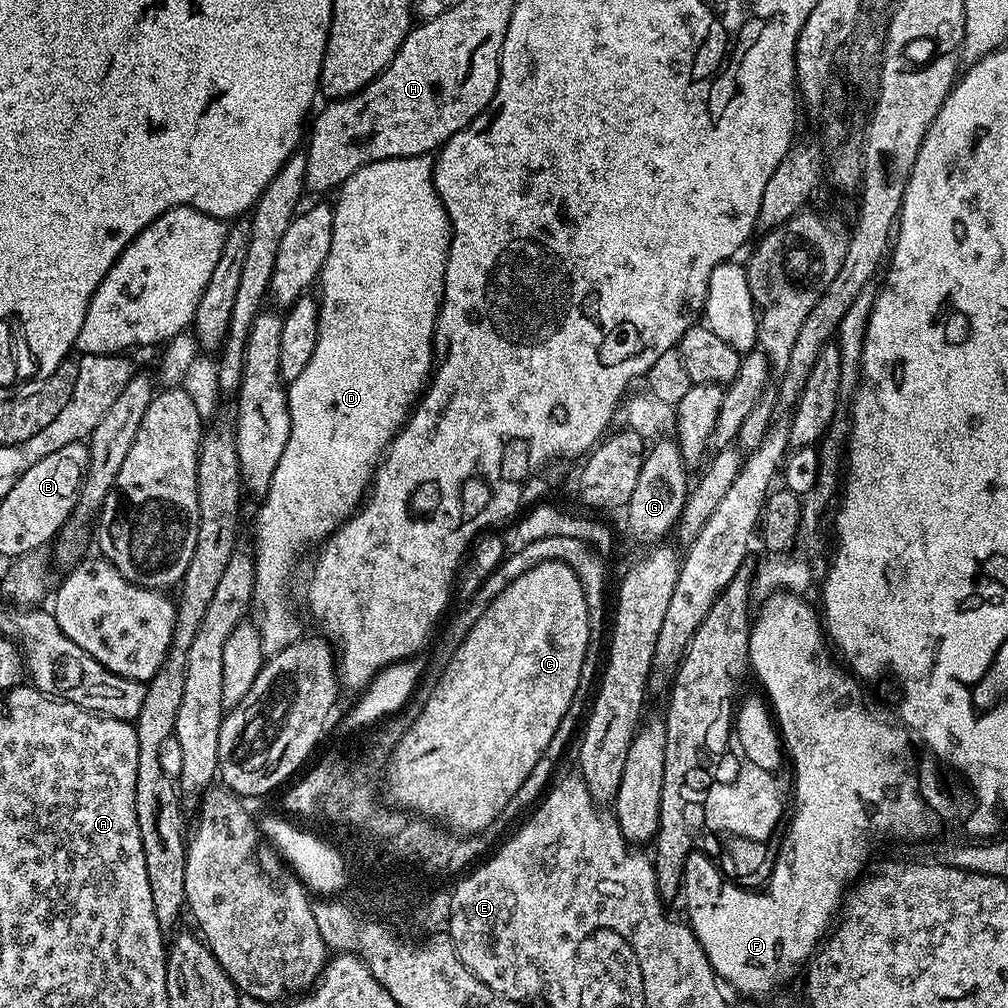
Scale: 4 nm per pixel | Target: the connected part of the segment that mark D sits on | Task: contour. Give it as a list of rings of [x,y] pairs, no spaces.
[[[431,155],[427,156],[407,156],[406,158],[390,158],[389,160],[379,160],[373,164],[362,166],[357,172],[352,175],[345,184],[340,185],[338,195],[340,197],[334,200],[334,207],[332,213],[334,214],[334,226],[332,227],[332,237],[330,238],[330,254],[326,258],[324,268],[320,272],[320,279],[318,281],[318,289],[320,288],[321,296],[318,296],[318,319],[316,322],[316,333],[318,334],[318,342],[314,346],[314,355],[310,357],[310,363],[307,364],[306,370],[302,370],[302,374],[298,374],[298,378],[294,378],[287,385],[286,391],[288,394],[288,409],[290,410],[290,438],[286,442],[286,450],[282,450],[282,458],[278,458],[278,467],[274,470],[274,478],[270,478],[270,486],[268,487],[268,495],[263,497],[260,508],[260,513],[256,516],[256,548],[254,547],[254,568],[256,570],[256,585],[252,591],[252,603],[258,609],[260,607],[260,620],[258,619],[258,627],[260,630],[260,645],[264,651],[265,657],[278,654],[282,650],[286,650],[286,646],[290,646],[295,640],[301,639],[302,632],[296,625],[296,616],[288,609],[288,596],[284,592],[280,592],[280,587],[288,580],[288,575],[292,572],[292,567],[296,564],[296,559],[303,554],[304,548],[308,548],[311,544],[315,546],[323,545],[324,542],[332,535],[336,529],[341,528],[343,524],[347,523],[354,515],[356,510],[360,507],[362,501],[365,499],[366,493],[369,491],[372,478],[376,474],[376,468],[379,467],[381,460],[384,459],[388,445],[392,443],[396,435],[404,427],[404,423],[409,418],[413,408],[416,407],[421,396],[424,395],[424,389],[430,383],[430,377],[434,371],[434,341],[436,339],[436,319],[440,313],[440,303],[444,297],[444,267],[448,261],[448,247],[452,241],[452,223],[448,221],[448,215],[444,209],[444,203],[440,201],[440,196],[436,192],[436,187],[432,181],[432,165],[434,163]]]

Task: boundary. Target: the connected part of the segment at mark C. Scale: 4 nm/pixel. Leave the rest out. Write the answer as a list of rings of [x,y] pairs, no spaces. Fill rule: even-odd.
[[[563,560],[542,562],[541,565],[527,570],[526,574],[522,574],[521,577],[506,586],[484,608],[478,622],[474,622],[474,626],[466,634],[464,641],[457,646],[441,680],[432,687],[432,693],[422,714],[418,714],[414,726],[411,726],[409,732],[403,735],[402,740],[394,747],[392,755],[387,758],[386,792],[394,801],[395,807],[407,809],[408,812],[417,813],[423,817],[432,817],[437,822],[443,822],[457,834],[479,834],[487,830],[498,818],[498,814],[502,814],[502,810],[506,810],[506,802],[510,802],[510,798],[514,798],[514,794],[518,794],[518,786],[522,786],[522,782],[526,782],[526,778],[530,778],[530,770],[534,770],[534,766],[538,766],[538,758],[544,756],[546,746],[550,746],[550,738],[554,738],[559,723],[562,722],[564,716],[569,715],[570,704],[575,698],[575,691],[578,690],[579,682],[583,678],[583,662],[591,640],[591,622],[588,617],[586,594],[583,593],[580,575]]]

